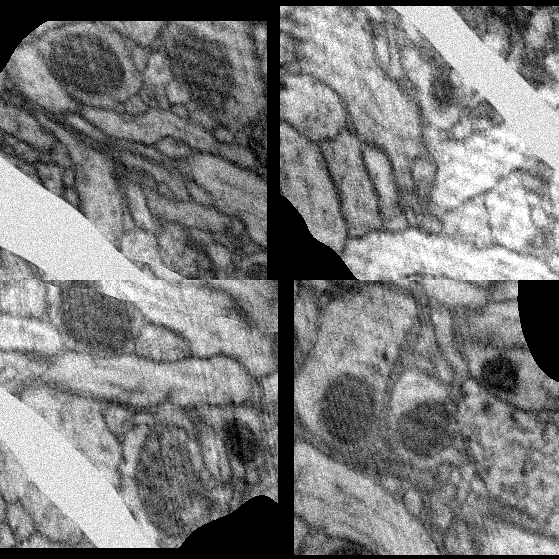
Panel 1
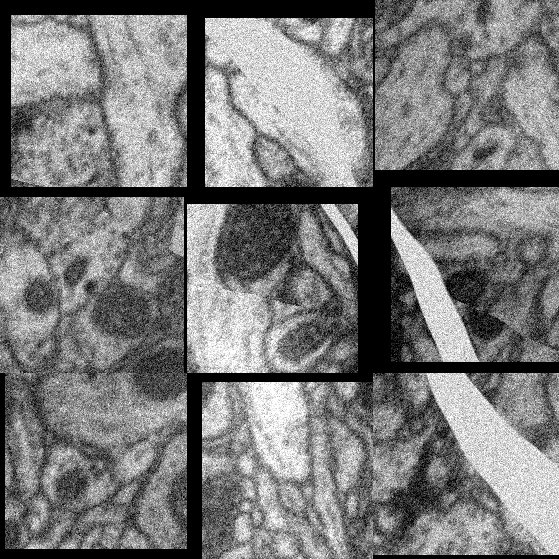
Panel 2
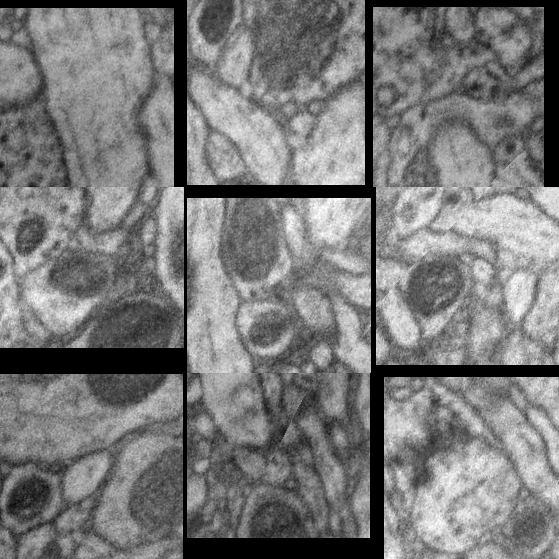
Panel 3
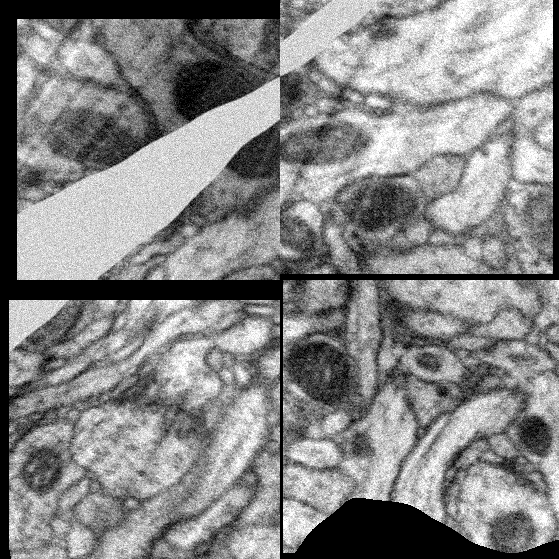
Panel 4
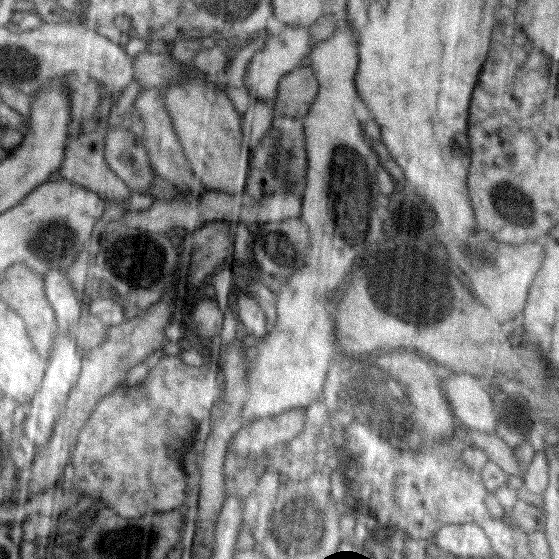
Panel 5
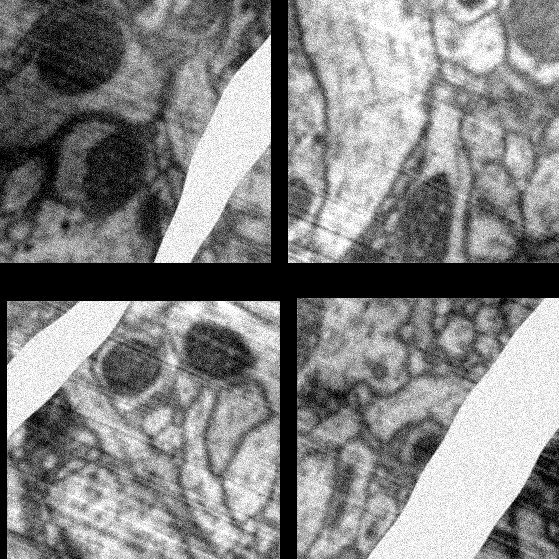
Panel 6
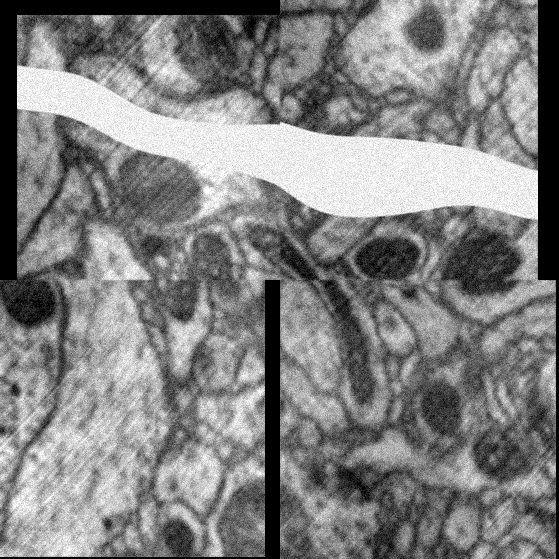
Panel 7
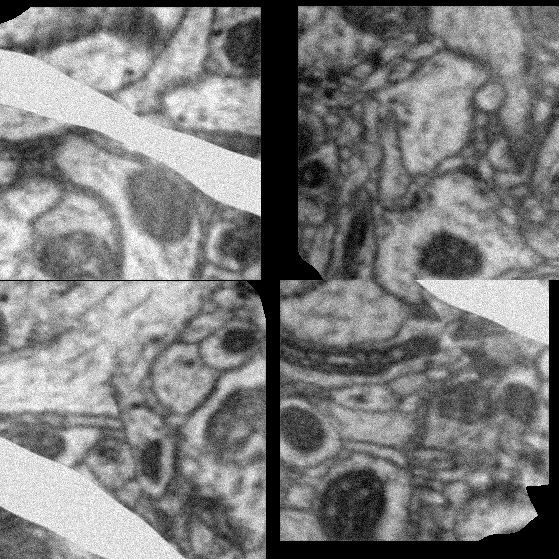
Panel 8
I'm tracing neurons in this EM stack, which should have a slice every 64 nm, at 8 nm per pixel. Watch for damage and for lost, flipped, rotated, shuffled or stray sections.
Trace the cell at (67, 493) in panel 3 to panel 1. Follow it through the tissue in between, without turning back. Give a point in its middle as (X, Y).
(303, 315)

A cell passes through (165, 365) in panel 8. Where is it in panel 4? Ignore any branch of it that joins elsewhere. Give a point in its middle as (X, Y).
(529, 163)

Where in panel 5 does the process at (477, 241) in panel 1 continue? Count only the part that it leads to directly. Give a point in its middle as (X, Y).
(84, 164)

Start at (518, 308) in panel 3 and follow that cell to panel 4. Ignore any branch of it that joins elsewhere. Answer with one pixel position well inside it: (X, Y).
(325, 454)

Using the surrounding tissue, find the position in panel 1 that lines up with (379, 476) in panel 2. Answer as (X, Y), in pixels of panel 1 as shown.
(105, 214)

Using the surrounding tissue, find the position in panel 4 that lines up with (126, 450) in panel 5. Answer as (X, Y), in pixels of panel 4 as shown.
(141, 447)

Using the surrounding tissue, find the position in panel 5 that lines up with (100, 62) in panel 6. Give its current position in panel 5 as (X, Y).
(389, 296)

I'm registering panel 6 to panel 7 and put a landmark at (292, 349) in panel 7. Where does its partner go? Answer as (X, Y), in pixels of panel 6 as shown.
(543, 171)

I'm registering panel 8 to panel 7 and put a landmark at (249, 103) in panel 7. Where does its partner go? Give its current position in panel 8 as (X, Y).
(449, 26)

